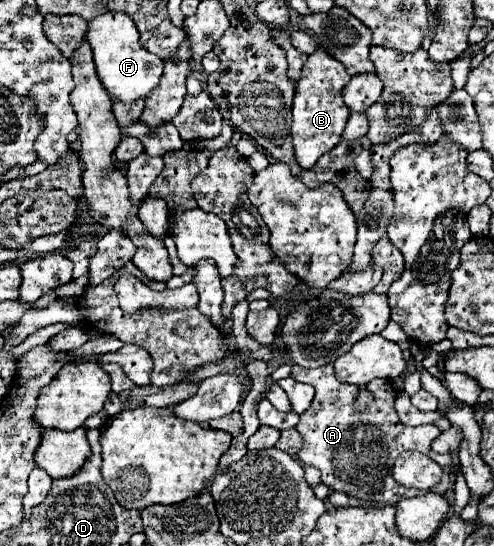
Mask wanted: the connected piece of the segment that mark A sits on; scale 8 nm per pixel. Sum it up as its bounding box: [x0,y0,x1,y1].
[290,366,452,506]

